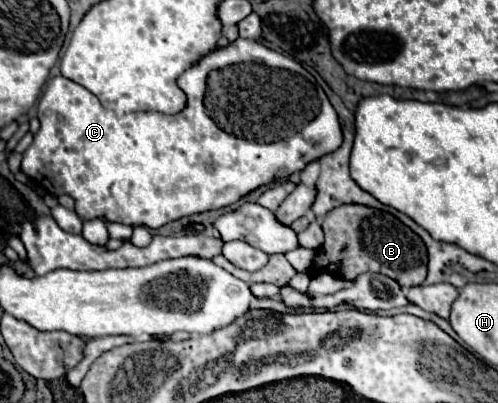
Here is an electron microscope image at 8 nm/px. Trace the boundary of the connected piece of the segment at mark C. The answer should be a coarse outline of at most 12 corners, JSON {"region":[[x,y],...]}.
{"region":[[249,39],[117,117],[55,77],[21,169],[157,229],[341,145],[301,63]]}

